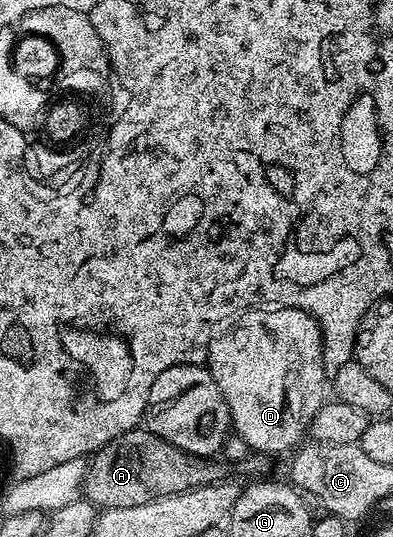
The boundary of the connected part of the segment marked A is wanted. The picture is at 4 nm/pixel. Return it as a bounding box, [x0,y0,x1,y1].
[83,427,231,510]

